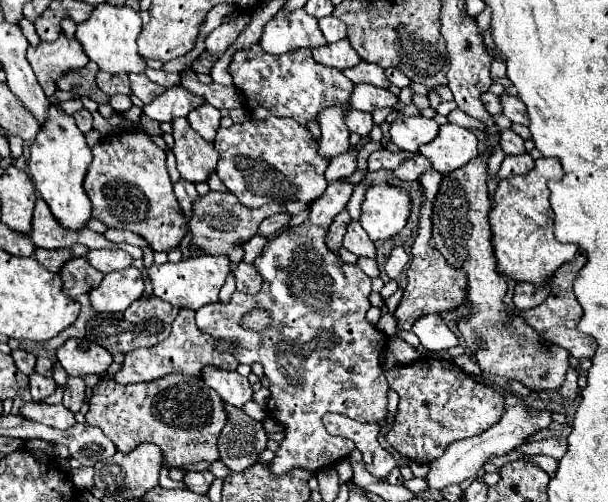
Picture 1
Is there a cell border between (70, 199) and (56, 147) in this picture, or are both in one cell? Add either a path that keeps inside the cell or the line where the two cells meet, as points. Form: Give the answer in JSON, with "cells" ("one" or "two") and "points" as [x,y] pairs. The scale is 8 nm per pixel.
{"cells":"one","points":[[56,174]]}

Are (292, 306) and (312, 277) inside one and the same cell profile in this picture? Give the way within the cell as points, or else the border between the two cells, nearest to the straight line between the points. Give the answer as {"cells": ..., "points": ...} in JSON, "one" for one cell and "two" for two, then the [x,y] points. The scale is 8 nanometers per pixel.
{"cells":"one","points":[[304,295]]}

